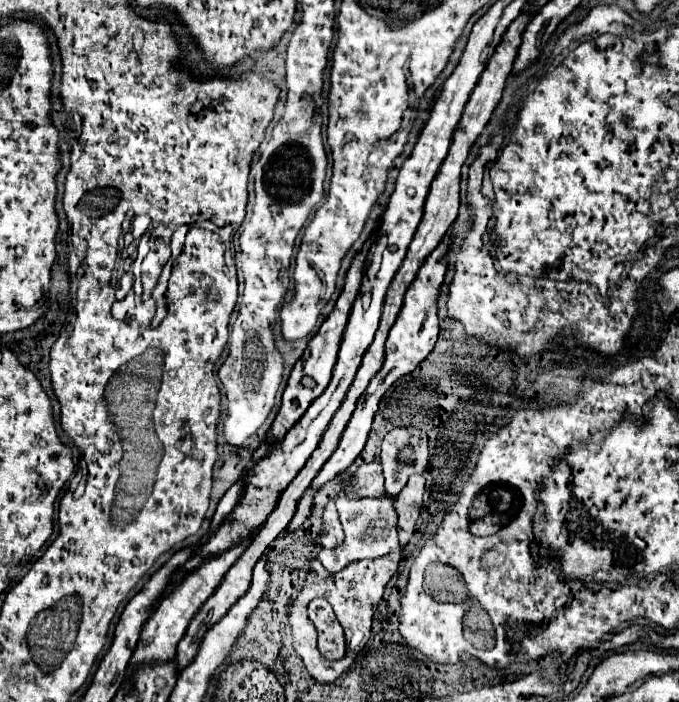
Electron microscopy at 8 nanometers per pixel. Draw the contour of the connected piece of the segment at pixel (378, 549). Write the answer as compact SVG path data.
M339 498L337 512L339 512L339 520L341 520L341 526L345 532L345 540L339 546L335 546L333 550L319 552L319 560L329 574L341 572L347 564L351 564L355 560L385 556L399 546L397 524L355 524L355 514L351 514L351 498Z

